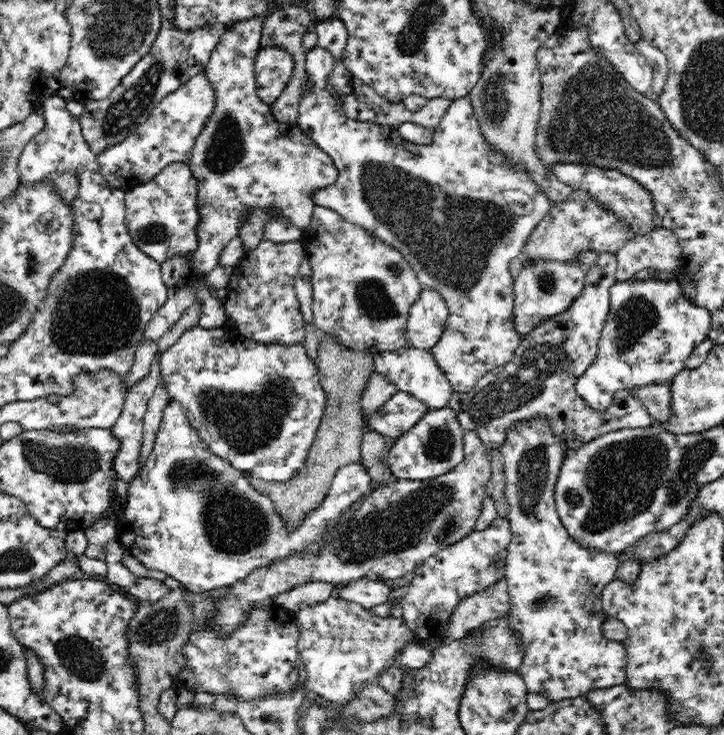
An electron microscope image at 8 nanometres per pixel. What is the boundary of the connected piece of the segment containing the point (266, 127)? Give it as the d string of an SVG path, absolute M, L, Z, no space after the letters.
M258 15L232 23L221 32L220 40L212 51L206 66L205 78L215 90L215 105L202 132L196 137L193 151L187 164L197 181L200 225L199 244L191 254L197 272L210 273L219 265L220 252L232 238L238 237L238 230L252 210L273 210L287 216L298 228L303 230L310 224L316 203L312 201L312 192L319 192L334 184L338 178L338 169L332 157L312 141L308 133L303 133L297 124L280 124L272 115L269 106L257 96L255 79L255 58L260 48L264 16Z

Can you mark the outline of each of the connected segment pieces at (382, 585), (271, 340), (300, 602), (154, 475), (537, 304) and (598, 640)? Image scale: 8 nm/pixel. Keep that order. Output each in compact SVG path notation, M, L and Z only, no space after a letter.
M360 577L348 581L339 590L339 596L351 603L359 604L366 609L371 609L379 604L390 602L391 587L388 581Z
M262 239L255 249L245 254L233 267L232 278L223 295L224 309L232 320L234 329L244 337L261 344L300 344L305 340L306 325L302 317L301 305L295 292L295 277L298 274L304 247L300 240L286 244L276 244Z
M314 581L300 585L290 592L282 592L276 597L276 605L290 612L296 612L302 606L311 606L326 602L334 592L333 583Z
M171 400L162 416L154 450L134 480L128 482L128 500L118 513L116 540L122 544L125 552L137 558L143 566L174 577L186 591L199 593L222 586L230 587L236 581L244 580L256 567L275 563L291 555L292 551L304 550L316 544L316 540L326 534L328 526L334 524L342 512L371 490L372 483L367 476L367 468L360 462L340 468L320 507L308 512L300 527L287 528L283 518L277 514L274 503L249 483L244 472L212 452L190 424L182 407Z
M582 252L576 263L560 263L557 260L524 261L524 268L514 280L513 326L521 338L532 333L544 320L562 315L572 308L582 296L586 273L595 263L596 252Z
M522 420L522 422L516 422L514 426L508 428L507 440L504 440L504 444L499 451L504 461L505 497L509 504L507 519L510 522L512 533L511 541L507 549L506 566L504 566L503 576L505 584L507 584L509 603L511 604L507 621L509 622L509 626L511 626L511 630L515 631L515 636L519 640L519 646L523 648L523 659L521 660L521 665L518 667L517 673L524 679L529 693L537 693L550 700L550 702L556 702L585 696L588 691L610 688L618 684L626 683L628 659L623 643L608 640L602 635L602 626L608 616L606 611L604 611L601 595L604 587L616 579L620 562L616 554L584 548L584 544L580 544L578 541L572 539L567 528L562 524L562 520L560 520L558 511L556 510L555 486L556 480L558 480L558 476L560 475L560 468L563 468L564 452L561 450L561 446L559 446L559 440L549 430L550 427L545 420Z

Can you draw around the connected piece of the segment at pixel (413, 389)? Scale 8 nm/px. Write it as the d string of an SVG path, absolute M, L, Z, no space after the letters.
M404 347L393 351L377 352L373 354L373 372L383 375L398 391L407 392L424 402L429 409L444 408L449 404L454 392L453 386L441 371L431 351L418 348Z

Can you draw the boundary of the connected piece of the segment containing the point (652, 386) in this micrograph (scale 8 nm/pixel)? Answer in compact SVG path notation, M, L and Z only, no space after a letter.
M648 383L636 388L634 394L640 400L640 403L646 408L646 411L657 420L664 423L672 416L670 411L671 392L670 387L664 383Z

